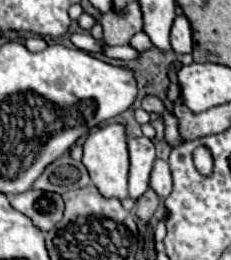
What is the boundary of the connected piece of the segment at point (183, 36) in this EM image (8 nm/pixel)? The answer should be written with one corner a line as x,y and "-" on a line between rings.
177,16
171,28
171,48
175,54
191,54
193,40
191,40
191,24
185,16

